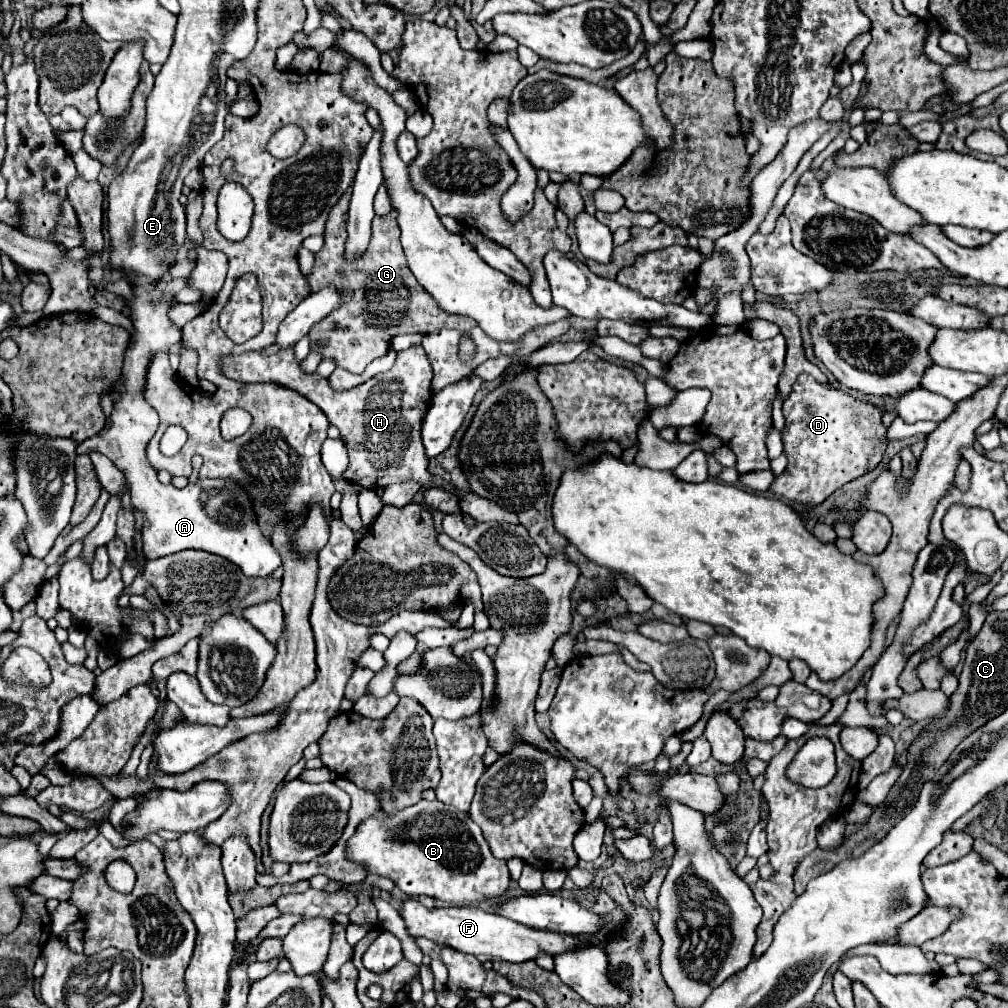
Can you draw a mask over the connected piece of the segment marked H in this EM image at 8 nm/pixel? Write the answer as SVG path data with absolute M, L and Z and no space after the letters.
M412 346L408 350L398 352L398 360L392 370L370 378L368 382L348 390L336 392L330 388L326 378L318 374L304 374L300 372L298 360L294 358L294 350L280 350L272 356L262 356L260 352L244 352L240 356L224 358L222 370L228 378L238 380L242 384L256 384L256 382L274 382L286 386L310 402L314 402L340 430L342 442L348 450L350 464L344 472L344 478L352 484L360 484L362 488L384 488L396 482L418 482L418 484L436 484L440 490L450 490L450 494L460 498L460 508L474 516L478 522L510 522L520 524L518 516L488 498L478 498L474 492L460 492L452 482L446 482L440 476L434 476L428 470L428 456L424 454L420 442L420 420L430 406L430 380L432 380L432 366L426 358L422 346Z

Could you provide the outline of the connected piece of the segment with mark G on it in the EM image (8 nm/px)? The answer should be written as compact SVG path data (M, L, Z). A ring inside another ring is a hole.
M348 186L340 200L332 206L324 228L324 248L314 254L312 272L306 276L310 292L322 290L322 286L336 286L342 294L340 306L310 328L310 348L320 348L322 360L334 360L336 366L360 374L372 360L386 356L396 334L434 332L442 328L474 328L476 322L472 318L452 316L438 310L434 298L416 282L404 258L400 226L396 220L398 212L394 208L386 216L374 216L372 240L366 252L356 260L346 260L346 210L350 194L352 186Z

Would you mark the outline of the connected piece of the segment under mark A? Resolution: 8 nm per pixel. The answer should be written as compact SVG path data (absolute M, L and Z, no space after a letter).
M130 276L134 282L136 298L126 302L132 308L132 322L136 334L132 336L132 348L126 350L124 358L124 390L122 400L114 404L112 410L112 428L102 436L94 436L82 444L78 444L76 454L90 454L92 450L102 452L108 456L128 478L132 504L138 508L146 522L142 528L144 540L144 554L148 560L156 560L186 548L206 550L218 554L244 570L246 576L268 576L278 566L282 566L280 554L274 546L262 536L250 500L246 492L234 480L220 480L220 478L200 478L194 484L178 490L172 484L160 484L156 478L156 470L148 464L144 448L146 442L154 436L158 428L158 414L150 410L148 402L142 398L144 374L146 366L156 350L168 350L170 346L178 344L182 332L172 326L166 312L176 302L174 294L156 292L154 280Z

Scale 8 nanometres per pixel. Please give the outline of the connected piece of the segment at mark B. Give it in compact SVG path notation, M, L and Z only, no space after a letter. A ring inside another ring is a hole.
M420 800L418 804L398 810L394 814L384 814L384 810L378 810L374 818L362 820L354 836L346 844L346 858L350 858L350 862L358 862L360 866L364 866L368 874L390 878L408 896L416 898L420 894L426 894L432 898L440 898L444 902L452 902L454 906L464 906L474 900L500 896L510 882L506 860L494 858L488 842L482 836L480 826L476 826L476 822L468 814L456 810L454 806L446 806L438 800Z

